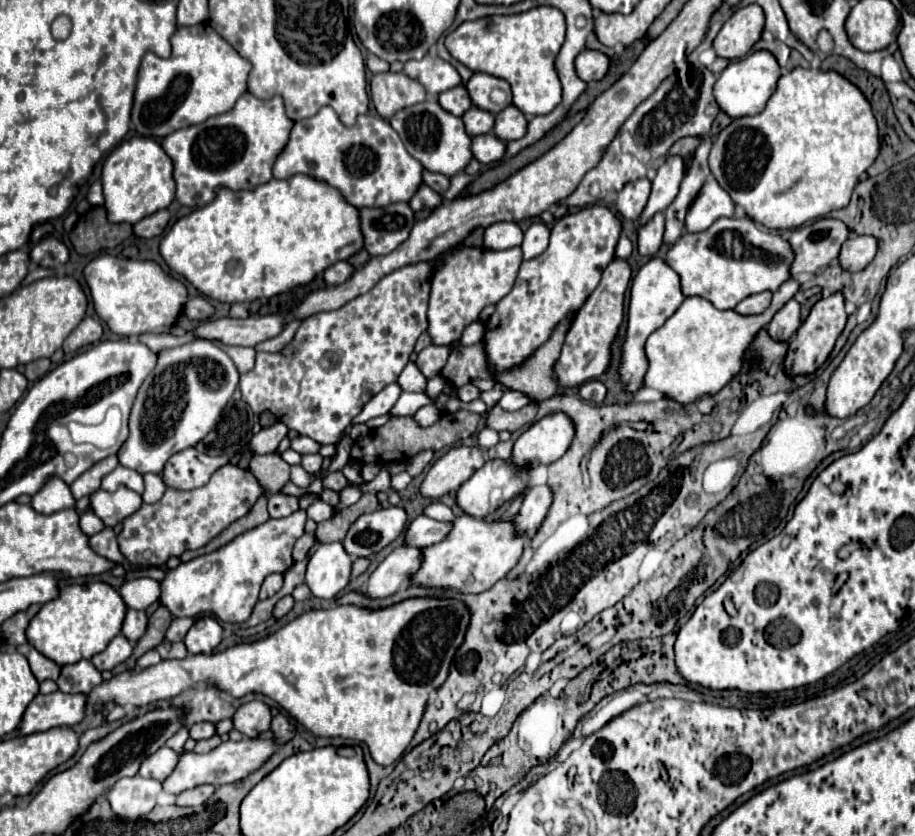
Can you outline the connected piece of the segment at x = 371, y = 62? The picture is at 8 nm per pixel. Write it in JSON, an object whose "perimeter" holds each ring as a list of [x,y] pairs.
{"perimeter":[[[368,56],[368,60],[366,60],[366,66],[370,68],[370,72],[372,74],[378,74],[378,72],[388,72],[390,70],[390,64],[386,62],[386,60],[380,60],[378,56]]]}

